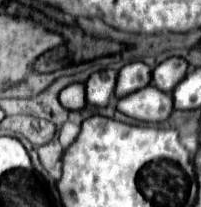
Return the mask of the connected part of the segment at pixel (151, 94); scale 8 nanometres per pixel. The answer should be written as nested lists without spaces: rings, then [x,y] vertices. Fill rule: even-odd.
[[[148,85],[126,97],[120,97],[116,109],[138,121],[160,123],[172,113],[172,97],[164,91],[158,91],[158,87]]]

